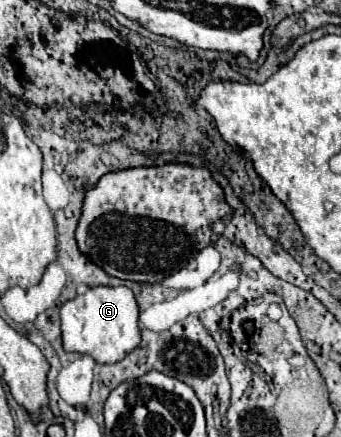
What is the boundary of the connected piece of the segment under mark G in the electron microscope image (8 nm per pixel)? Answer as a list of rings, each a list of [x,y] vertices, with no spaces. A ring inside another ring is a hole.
[[[91,287],[87,293],[63,303],[60,307],[61,337],[65,351],[77,351],[91,355],[97,363],[117,363],[129,355],[141,343],[141,331],[137,325],[139,307],[129,287]]]

